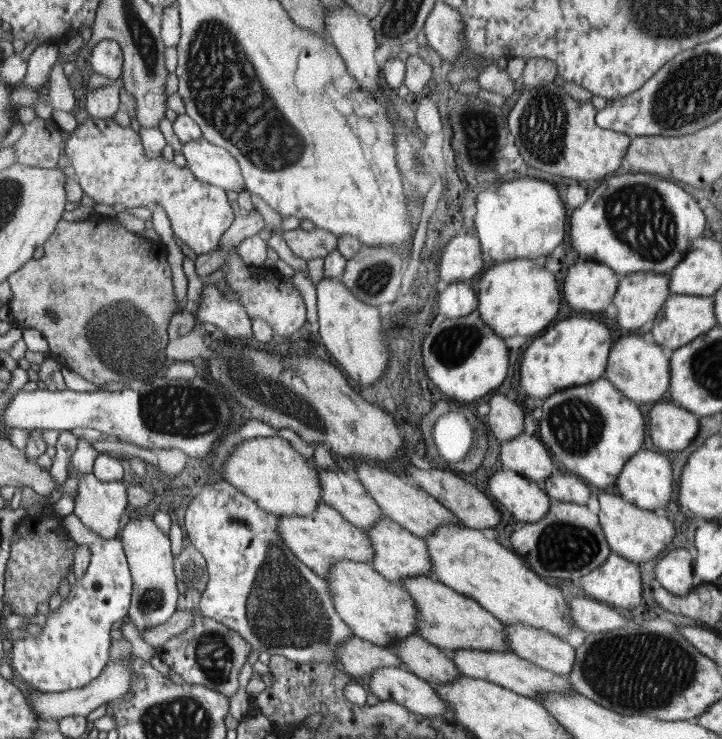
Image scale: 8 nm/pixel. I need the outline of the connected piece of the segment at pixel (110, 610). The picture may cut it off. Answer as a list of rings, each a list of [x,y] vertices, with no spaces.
[[[73,512],[61,522],[73,541],[90,549],[88,568],[82,578],[77,578],[76,585],[70,588],[68,598],[62,598],[60,609],[56,613],[50,609],[40,635],[24,636],[11,649],[11,668],[28,685],[45,693],[86,687],[91,680],[100,676],[110,660],[110,624],[126,621],[134,596],[134,578],[131,576],[130,562],[122,550],[123,542],[118,538],[99,537]]]

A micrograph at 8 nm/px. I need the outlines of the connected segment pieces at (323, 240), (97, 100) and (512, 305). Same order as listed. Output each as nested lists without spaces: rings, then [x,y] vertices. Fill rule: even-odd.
[[[315,227],[312,231],[298,228],[281,232],[292,253],[307,262],[324,258],[336,250],[338,237],[333,232],[326,232],[323,228]]]
[[[120,75],[108,85],[87,91],[86,112],[90,114],[90,118],[114,118],[120,108],[120,90],[123,87],[123,75]]]
[[[512,260],[512,262],[500,262],[486,270],[480,278],[480,290],[478,294],[478,308],[483,321],[490,328],[494,326],[500,336],[542,336],[560,320],[560,312],[564,312],[564,284],[560,284],[560,276],[556,272],[548,272],[548,268],[540,268],[536,260]]]

